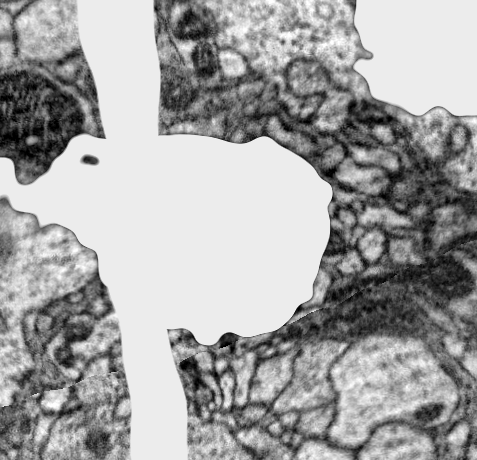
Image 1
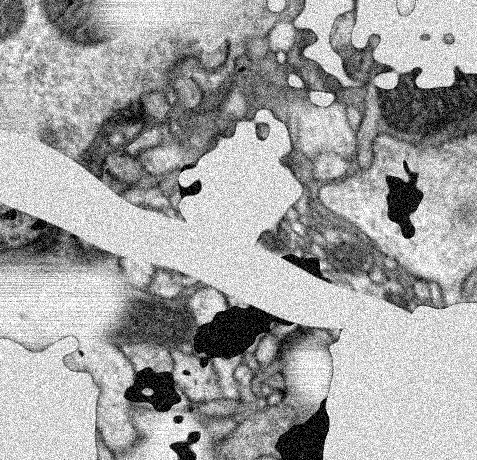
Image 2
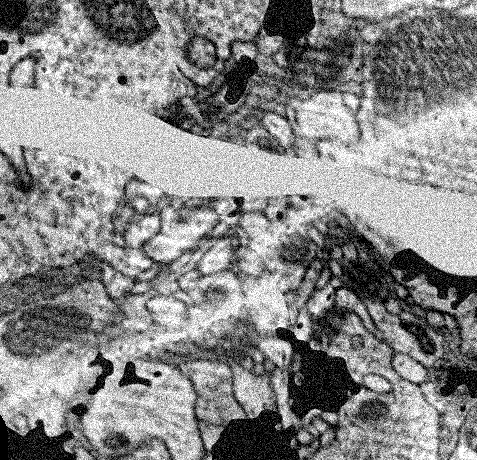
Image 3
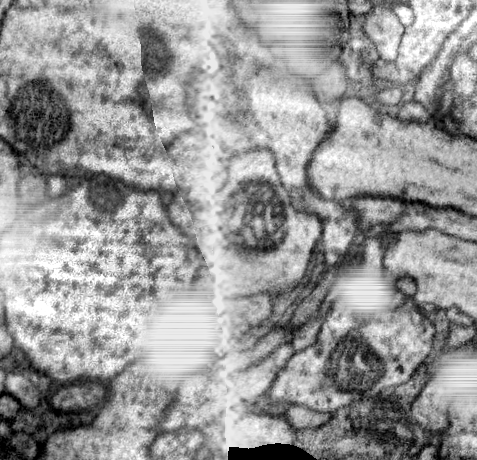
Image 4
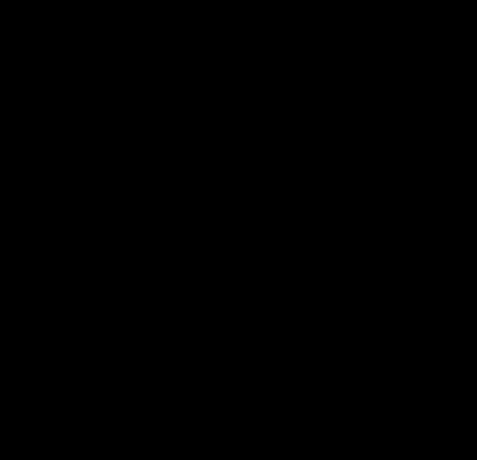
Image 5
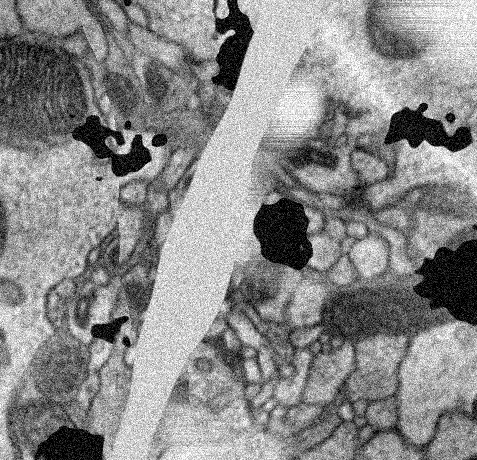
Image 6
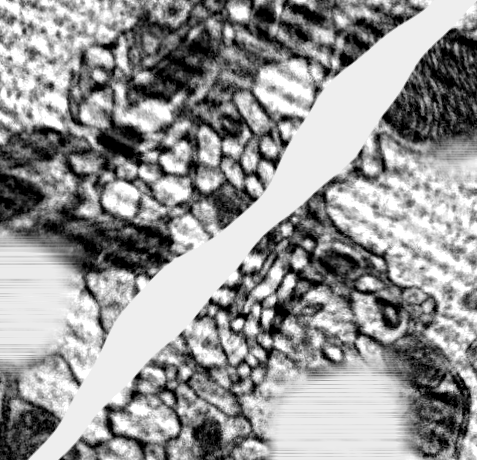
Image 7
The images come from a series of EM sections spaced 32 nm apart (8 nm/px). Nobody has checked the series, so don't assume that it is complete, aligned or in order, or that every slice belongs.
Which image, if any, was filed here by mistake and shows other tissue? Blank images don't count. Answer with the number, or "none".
4

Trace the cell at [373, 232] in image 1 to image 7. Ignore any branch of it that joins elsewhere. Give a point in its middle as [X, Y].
[121, 200]

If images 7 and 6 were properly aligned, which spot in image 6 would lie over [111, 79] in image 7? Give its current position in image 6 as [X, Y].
[349, 144]

